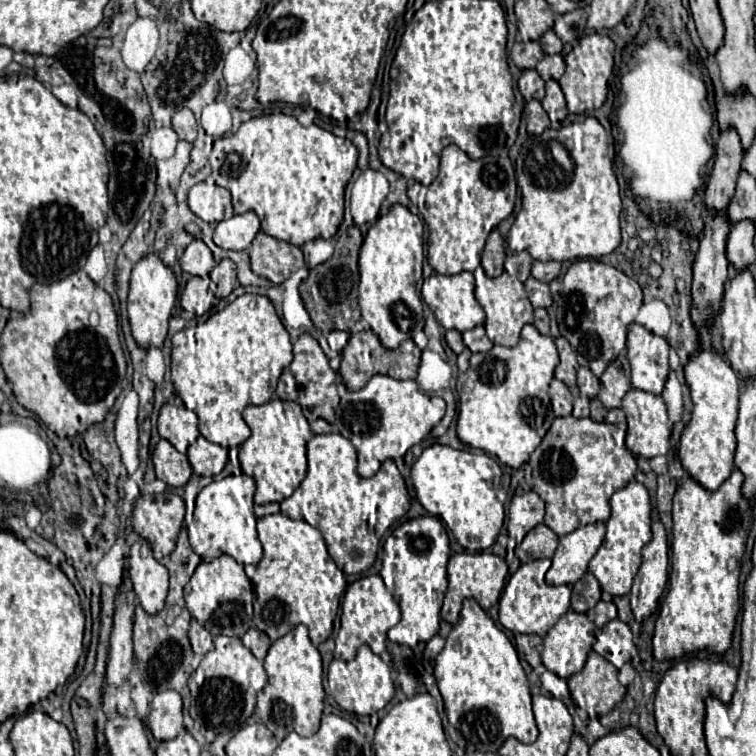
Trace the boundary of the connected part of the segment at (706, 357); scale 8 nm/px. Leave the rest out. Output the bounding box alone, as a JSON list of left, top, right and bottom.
[679,351,741,491]

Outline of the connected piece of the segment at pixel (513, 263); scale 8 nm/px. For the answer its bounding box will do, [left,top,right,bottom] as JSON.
[504,253,533,281]

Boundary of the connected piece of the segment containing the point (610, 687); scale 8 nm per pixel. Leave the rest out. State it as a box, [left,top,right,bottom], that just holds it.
[567,651,625,719]

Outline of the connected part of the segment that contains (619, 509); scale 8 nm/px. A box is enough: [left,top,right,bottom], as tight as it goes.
[589,481,651,595]

